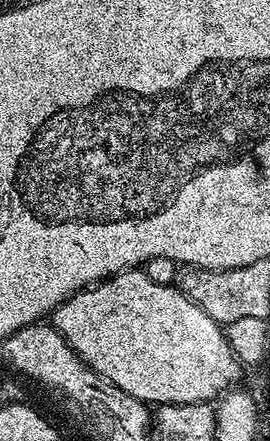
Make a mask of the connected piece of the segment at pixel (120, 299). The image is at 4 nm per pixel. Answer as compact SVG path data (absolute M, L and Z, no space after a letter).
M143 270L116 272L108 280L103 280L99 284L90 284L88 288L83 288L81 291L76 292L75 295L67 297L52 312L51 323L56 328L57 333L69 343L71 350L75 350L75 354L84 364L88 364L90 368L95 369L100 376L107 378L115 386L119 386L119 390L131 394L131 398L139 398L150 406L160 406L163 404L199 404L216 401L236 385L233 383L240 378L241 370L243 371L241 360L233 352L232 346L228 342L226 329L222 325L216 324L207 314L203 314L203 310L199 310L199 306L195 306L195 302L191 302L191 298L184 296L180 288L173 284L155 282L151 278L147 278L147 274Z

